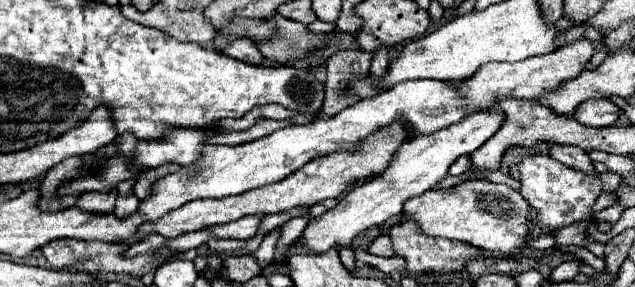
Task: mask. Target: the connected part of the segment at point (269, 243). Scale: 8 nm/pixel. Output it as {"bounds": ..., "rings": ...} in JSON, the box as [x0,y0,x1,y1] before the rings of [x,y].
{"bounds":[211,228,281,269],"rings":[[[275,228],[274,230],[267,233],[259,248],[255,252],[248,251],[235,251],[235,252],[218,252],[211,251],[211,253],[218,255],[223,260],[231,257],[231,256],[243,256],[243,255],[251,255],[255,257],[261,267],[261,269],[265,269],[269,264],[272,263],[274,258],[275,247],[277,245],[277,241],[281,235],[281,229]]]}

